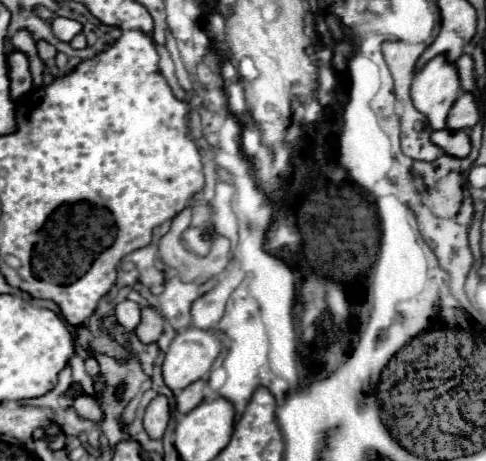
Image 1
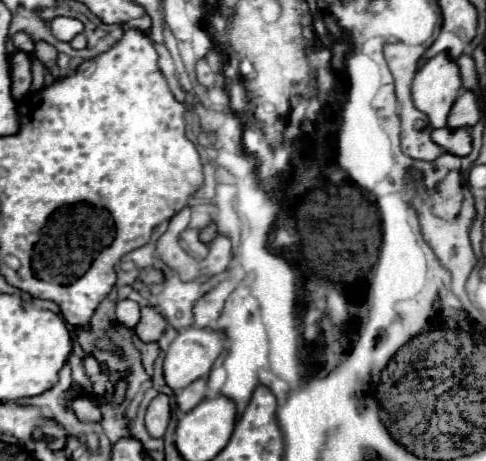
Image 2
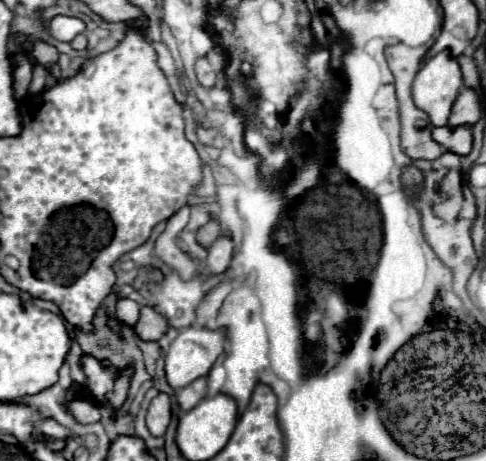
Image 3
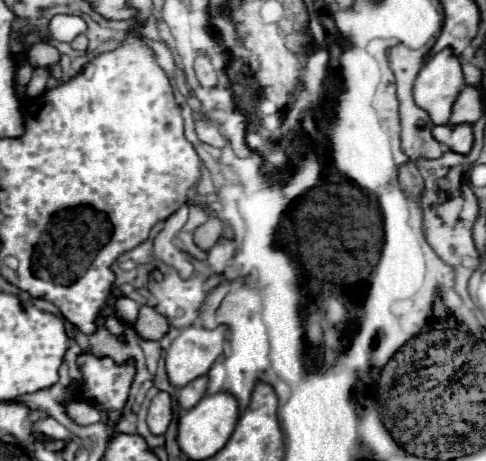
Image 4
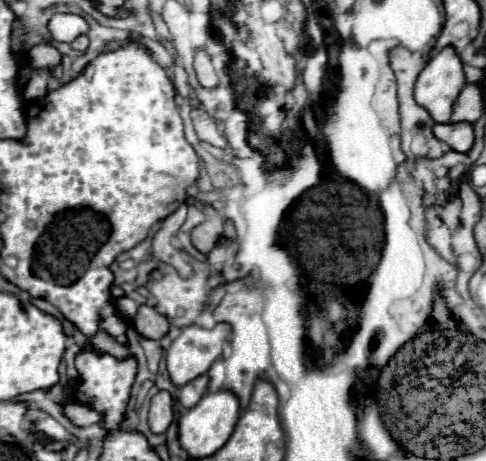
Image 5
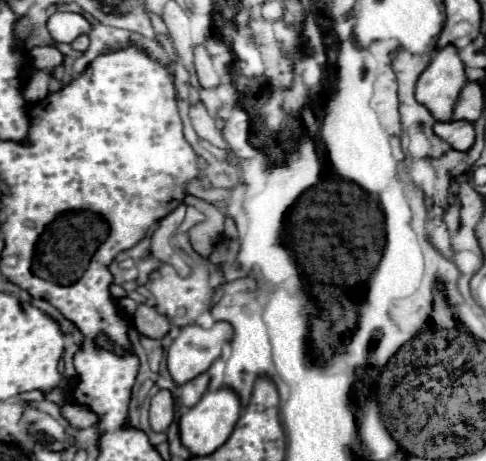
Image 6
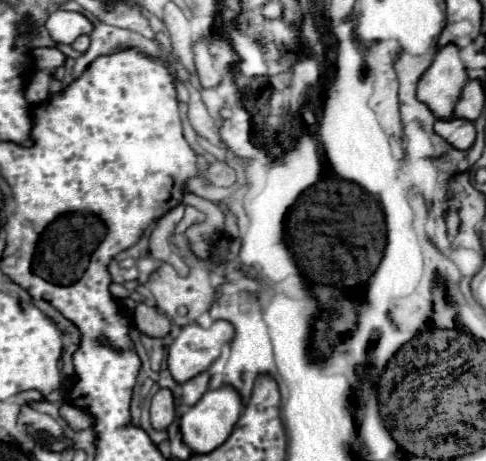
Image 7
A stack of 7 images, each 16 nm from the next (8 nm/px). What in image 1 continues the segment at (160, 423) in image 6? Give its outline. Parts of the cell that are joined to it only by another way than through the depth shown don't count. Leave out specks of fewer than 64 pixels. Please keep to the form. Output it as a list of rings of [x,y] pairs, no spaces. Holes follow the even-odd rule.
[[[156,396],[146,412],[144,412],[144,430],[152,440],[160,440],[166,426],[170,420],[170,410],[168,410],[168,398],[166,396]]]

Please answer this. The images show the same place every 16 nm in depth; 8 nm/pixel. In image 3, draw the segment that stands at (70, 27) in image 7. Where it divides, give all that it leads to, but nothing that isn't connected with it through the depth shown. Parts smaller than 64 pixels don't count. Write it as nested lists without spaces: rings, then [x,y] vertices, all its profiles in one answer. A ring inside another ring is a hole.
[[[56,16],[50,20],[50,32],[54,38],[60,42],[70,42],[74,36],[84,32],[84,22],[80,18],[70,18],[70,16]]]

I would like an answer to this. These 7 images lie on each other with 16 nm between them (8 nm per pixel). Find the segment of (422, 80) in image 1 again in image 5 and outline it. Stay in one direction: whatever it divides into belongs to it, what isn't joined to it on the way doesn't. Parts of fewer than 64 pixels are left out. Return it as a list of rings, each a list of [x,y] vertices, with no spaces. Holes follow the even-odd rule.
[[[444,48],[434,54],[414,84],[414,100],[428,110],[436,124],[448,124],[452,106],[466,86],[460,56],[454,48]]]

